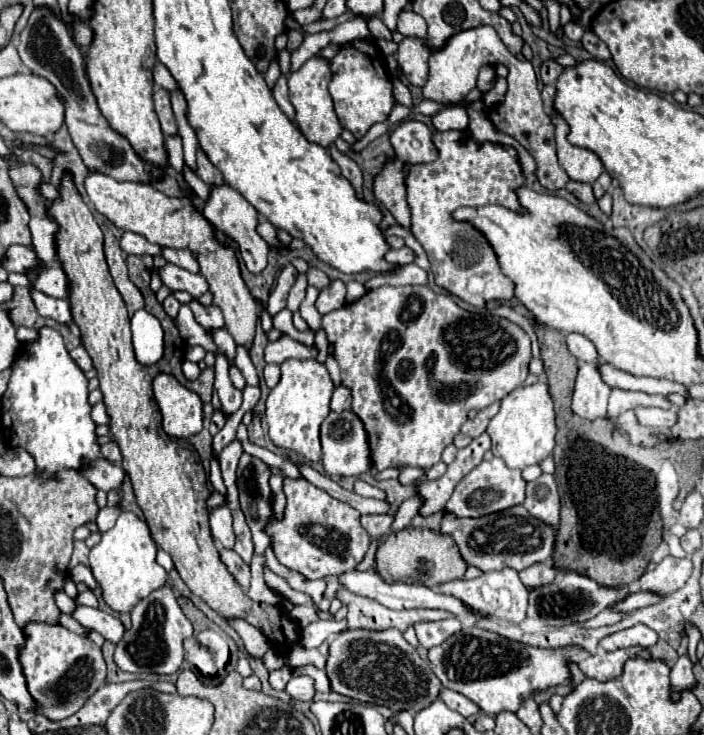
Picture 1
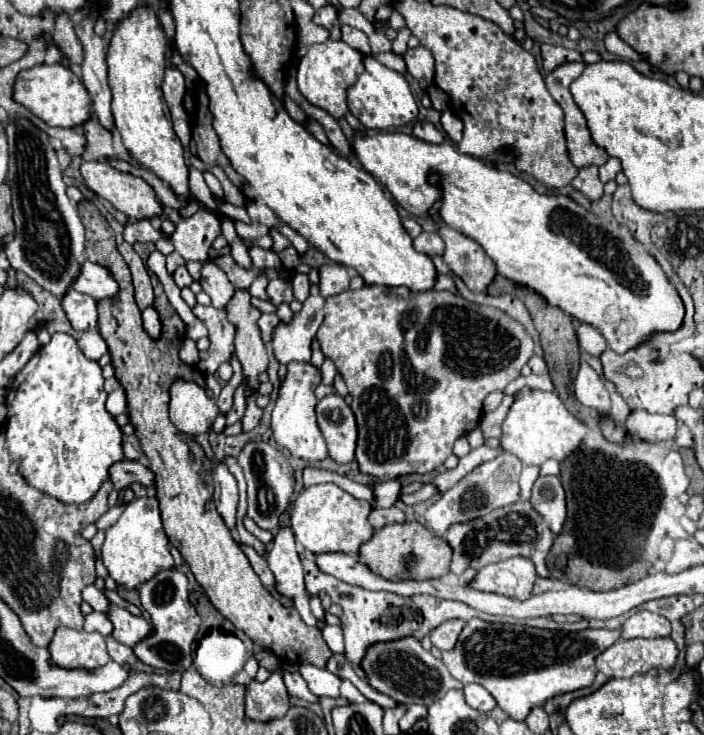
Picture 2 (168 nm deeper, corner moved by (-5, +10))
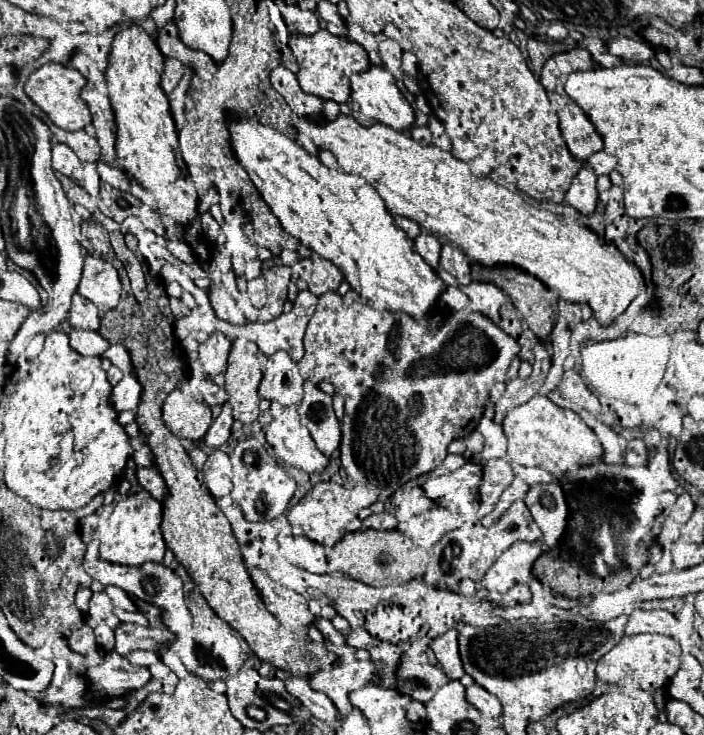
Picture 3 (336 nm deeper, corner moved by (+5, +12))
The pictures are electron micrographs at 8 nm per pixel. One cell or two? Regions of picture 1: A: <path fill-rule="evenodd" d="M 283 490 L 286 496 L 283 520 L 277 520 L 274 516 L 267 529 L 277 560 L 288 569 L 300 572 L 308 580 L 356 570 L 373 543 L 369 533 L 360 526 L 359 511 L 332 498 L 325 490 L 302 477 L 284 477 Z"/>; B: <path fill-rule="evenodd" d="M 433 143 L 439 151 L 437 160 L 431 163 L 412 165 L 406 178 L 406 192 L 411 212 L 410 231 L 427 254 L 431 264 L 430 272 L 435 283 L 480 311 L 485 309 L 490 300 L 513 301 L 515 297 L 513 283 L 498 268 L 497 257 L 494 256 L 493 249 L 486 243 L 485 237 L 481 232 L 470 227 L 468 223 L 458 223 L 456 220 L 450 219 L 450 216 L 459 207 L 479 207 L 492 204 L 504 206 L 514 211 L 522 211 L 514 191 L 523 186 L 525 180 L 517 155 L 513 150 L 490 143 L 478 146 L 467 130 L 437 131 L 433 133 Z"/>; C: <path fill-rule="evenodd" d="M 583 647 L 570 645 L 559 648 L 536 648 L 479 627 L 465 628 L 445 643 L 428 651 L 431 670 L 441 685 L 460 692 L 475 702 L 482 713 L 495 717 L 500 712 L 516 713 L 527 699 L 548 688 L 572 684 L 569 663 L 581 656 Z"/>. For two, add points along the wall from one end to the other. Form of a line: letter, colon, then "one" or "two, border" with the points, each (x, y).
A: one
B: one
C: one

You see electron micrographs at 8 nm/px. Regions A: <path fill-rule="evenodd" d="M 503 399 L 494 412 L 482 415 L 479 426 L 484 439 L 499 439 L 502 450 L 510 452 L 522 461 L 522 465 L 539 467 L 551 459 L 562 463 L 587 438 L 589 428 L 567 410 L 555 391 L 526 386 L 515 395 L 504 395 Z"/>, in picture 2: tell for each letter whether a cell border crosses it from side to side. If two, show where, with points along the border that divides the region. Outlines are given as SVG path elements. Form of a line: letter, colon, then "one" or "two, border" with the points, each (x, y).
A: two, border (514, 395), (500, 425), (500, 439)

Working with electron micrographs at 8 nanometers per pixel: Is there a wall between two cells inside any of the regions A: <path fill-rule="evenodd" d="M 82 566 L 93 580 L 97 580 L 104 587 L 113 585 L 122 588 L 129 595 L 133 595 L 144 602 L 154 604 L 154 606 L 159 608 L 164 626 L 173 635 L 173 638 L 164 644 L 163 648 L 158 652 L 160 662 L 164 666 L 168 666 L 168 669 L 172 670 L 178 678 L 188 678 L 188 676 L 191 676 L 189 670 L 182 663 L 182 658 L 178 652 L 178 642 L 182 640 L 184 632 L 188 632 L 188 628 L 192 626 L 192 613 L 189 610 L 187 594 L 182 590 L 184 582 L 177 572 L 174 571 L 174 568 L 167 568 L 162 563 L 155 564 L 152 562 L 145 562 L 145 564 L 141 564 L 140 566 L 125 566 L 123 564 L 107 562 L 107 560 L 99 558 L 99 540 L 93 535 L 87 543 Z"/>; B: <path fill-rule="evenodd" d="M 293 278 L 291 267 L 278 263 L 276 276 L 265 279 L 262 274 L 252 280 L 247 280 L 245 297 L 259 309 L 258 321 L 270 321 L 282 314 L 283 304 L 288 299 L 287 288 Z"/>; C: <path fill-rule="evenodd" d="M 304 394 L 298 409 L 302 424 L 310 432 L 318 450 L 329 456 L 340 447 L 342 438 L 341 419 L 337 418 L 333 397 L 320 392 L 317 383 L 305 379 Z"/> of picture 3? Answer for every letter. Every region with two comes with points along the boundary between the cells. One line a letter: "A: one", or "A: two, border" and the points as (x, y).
A: one
B: two, border (265, 279), (264, 287), (267, 295), (259, 309)
C: one

